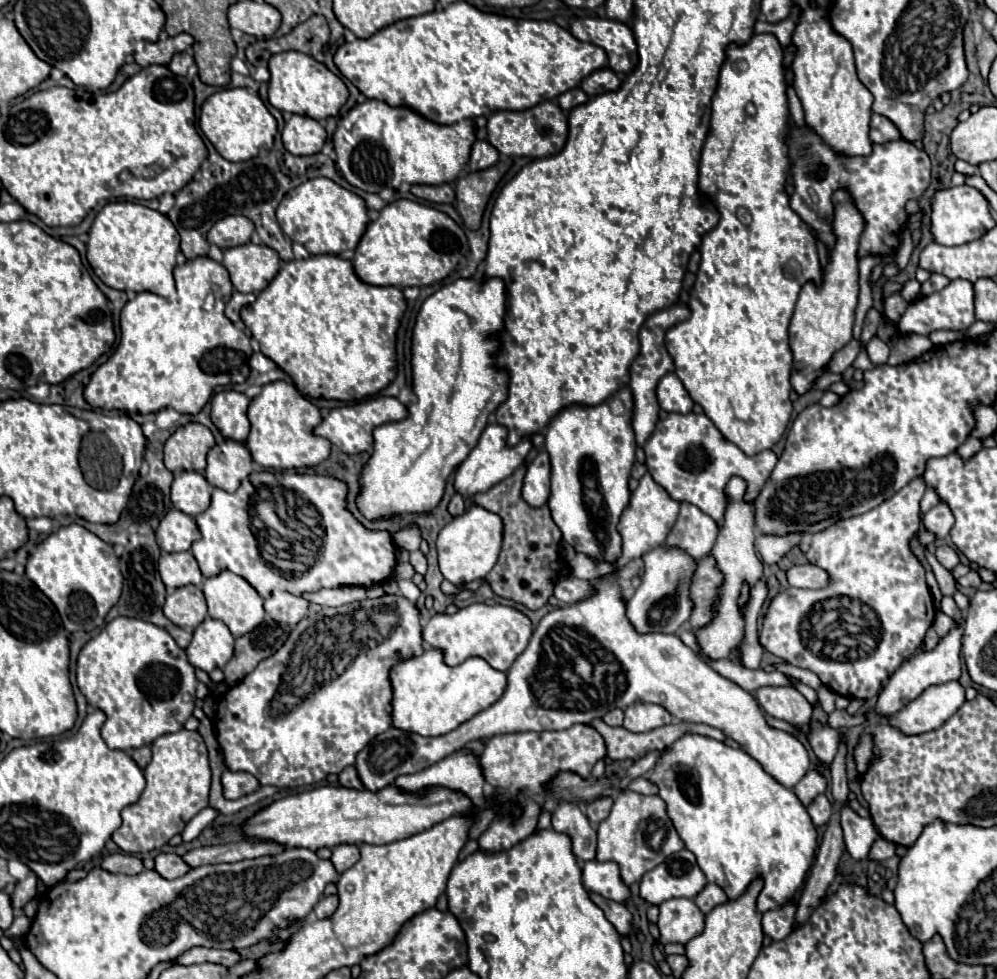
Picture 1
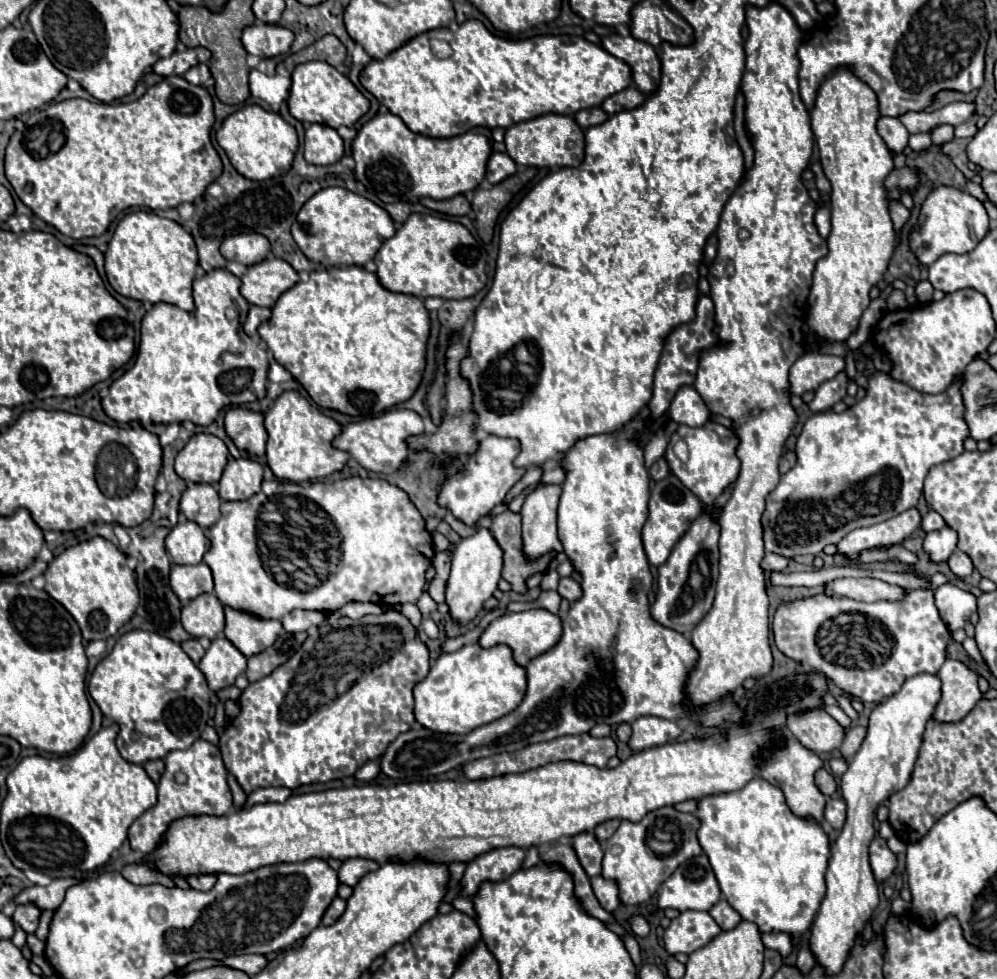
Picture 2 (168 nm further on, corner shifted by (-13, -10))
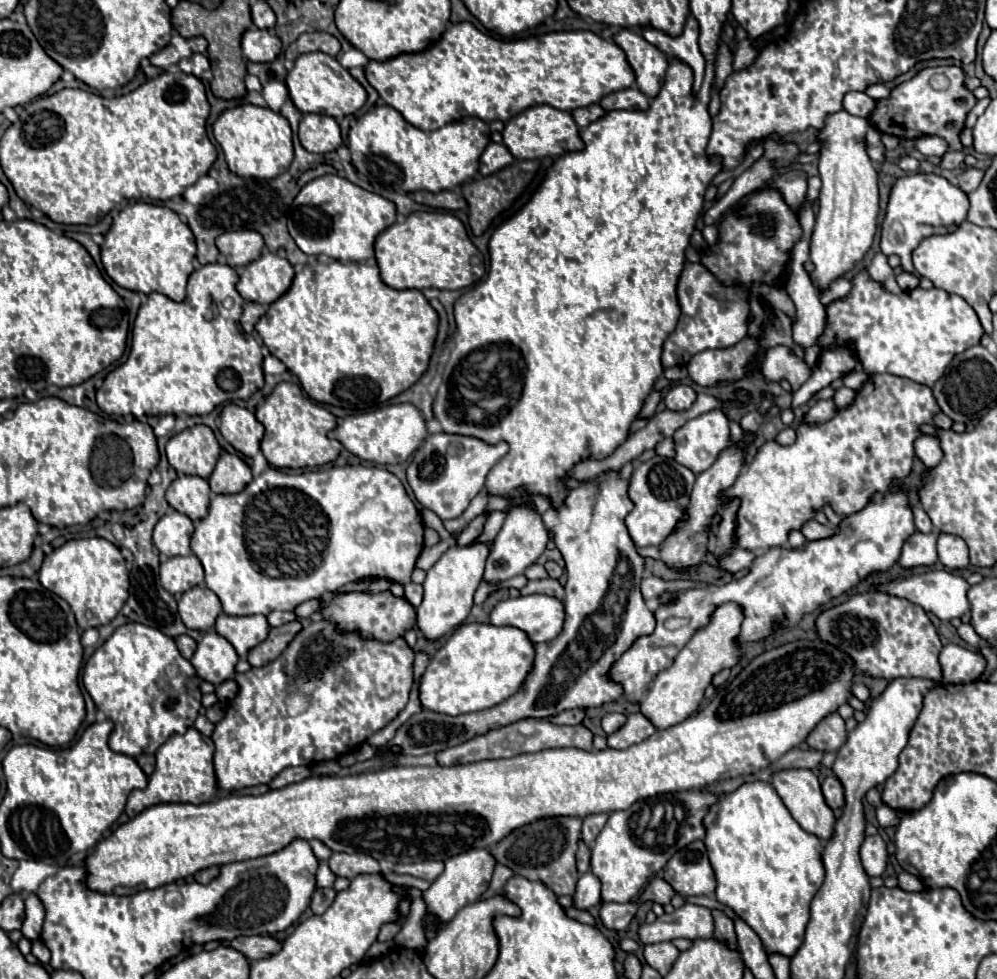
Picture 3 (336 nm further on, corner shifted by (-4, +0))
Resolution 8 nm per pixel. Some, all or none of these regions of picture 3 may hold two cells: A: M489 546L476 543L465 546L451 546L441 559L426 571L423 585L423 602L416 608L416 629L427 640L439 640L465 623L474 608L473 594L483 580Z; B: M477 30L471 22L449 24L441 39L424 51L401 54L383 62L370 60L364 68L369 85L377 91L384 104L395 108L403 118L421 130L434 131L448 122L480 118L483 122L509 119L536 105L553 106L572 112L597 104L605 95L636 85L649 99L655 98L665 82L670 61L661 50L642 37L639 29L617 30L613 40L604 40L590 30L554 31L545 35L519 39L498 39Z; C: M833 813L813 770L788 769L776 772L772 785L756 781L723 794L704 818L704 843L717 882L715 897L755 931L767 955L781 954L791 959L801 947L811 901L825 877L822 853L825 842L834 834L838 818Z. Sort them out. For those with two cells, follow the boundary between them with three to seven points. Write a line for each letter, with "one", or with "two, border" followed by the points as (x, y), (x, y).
A: one
B: two, border (612, 40), (622, 49), (634, 74), (635, 84)
C: two, border (772, 784), (772, 788), (790, 815), (807, 832), (816, 835), (824, 842)

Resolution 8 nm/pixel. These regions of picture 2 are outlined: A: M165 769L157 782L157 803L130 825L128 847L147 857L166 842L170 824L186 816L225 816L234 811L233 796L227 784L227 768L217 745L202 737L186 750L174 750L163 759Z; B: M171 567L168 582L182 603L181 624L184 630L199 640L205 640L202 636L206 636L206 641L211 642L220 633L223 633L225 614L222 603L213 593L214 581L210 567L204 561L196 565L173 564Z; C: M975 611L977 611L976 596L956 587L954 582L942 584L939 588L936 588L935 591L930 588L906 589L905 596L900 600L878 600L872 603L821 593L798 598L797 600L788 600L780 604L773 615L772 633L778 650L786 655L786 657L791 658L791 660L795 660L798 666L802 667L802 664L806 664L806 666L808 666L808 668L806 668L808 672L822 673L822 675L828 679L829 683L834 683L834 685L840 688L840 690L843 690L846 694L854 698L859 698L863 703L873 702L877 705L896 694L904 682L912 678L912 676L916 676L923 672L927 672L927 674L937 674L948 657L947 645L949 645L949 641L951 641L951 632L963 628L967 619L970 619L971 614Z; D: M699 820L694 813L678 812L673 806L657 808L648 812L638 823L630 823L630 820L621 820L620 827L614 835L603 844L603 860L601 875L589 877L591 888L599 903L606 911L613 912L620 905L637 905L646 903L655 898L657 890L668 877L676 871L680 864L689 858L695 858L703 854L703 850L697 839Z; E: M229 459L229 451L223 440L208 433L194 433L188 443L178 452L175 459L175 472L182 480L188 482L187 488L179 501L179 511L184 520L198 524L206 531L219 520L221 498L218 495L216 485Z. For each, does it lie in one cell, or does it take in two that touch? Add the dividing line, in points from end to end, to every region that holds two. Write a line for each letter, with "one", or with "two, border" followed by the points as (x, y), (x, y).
A: one
B: two, border (212, 593), (201, 593), (182, 604)
C: two, border (935, 591), (933, 598), (937, 612), (951, 631)
D: two, border (600, 875), (611, 878), (617, 884), (621, 904)
E: two, border (188, 483), (204, 482), (215, 486)

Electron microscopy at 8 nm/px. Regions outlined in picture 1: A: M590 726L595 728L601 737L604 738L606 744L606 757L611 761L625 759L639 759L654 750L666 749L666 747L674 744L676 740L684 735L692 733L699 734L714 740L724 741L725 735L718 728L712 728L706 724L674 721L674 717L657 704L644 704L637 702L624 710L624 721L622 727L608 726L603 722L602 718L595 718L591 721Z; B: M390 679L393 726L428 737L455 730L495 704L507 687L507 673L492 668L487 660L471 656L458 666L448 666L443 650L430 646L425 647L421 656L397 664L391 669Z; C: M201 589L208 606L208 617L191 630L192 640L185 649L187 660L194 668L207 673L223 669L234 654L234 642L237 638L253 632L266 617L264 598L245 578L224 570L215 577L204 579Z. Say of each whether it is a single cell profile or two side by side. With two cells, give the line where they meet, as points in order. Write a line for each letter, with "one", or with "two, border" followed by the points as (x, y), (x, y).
A: two, border (673, 722), (644, 732), (634, 732), (622, 727)
B: one
C: two, border (208, 617), (221, 621), (235, 639)

